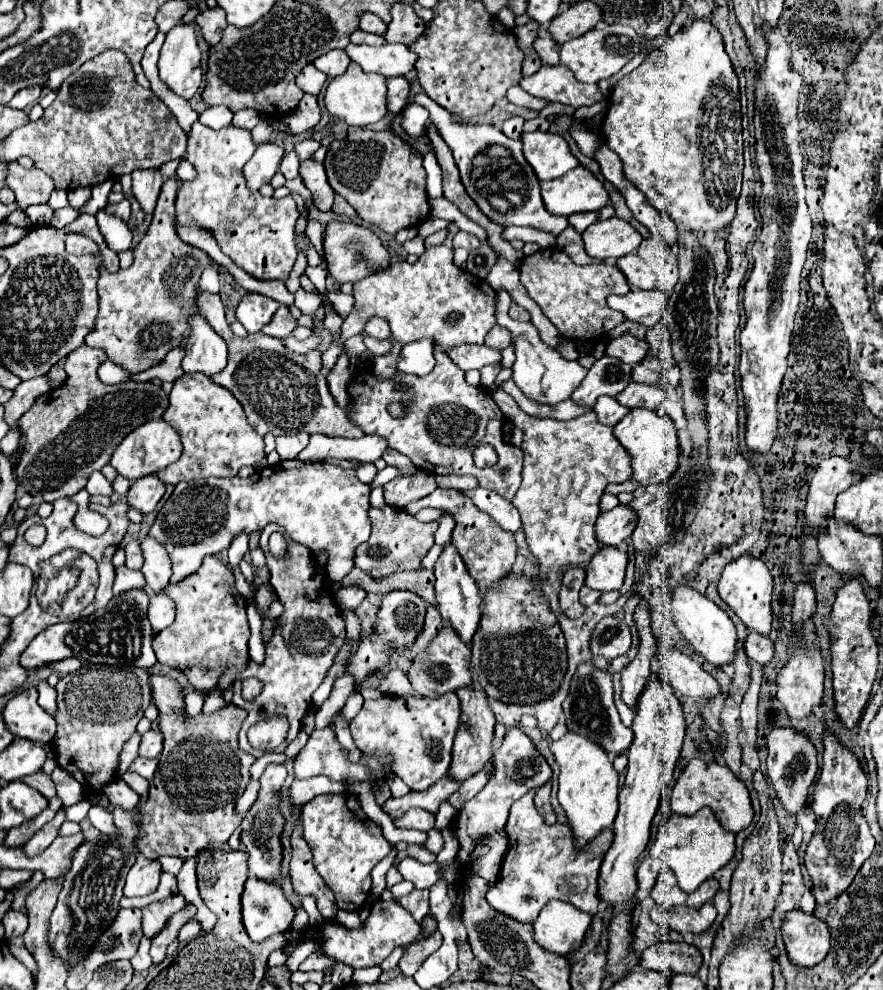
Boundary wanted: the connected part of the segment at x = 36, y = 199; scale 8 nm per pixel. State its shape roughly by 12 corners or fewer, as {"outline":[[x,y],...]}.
{"outline":[[8,164],[6,184],[22,208],[46,204],[54,190],[38,168]]}

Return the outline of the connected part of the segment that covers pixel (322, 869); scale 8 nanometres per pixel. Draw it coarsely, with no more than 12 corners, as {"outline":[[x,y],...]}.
{"outline":[[316,796],[300,818],[338,908],[358,912],[390,852],[356,796]]}

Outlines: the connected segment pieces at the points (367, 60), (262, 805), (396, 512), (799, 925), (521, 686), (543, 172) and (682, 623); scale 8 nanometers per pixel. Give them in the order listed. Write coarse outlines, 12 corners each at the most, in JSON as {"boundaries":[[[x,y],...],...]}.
{"boundaries":[[[348,44],[366,72],[406,76],[418,54],[404,44]],[[266,766],[242,820],[248,870],[278,884],[282,864],[280,790],[286,768]],[[370,508],[356,566],[372,578],[418,570],[438,522]],[[800,908],[784,914],[790,960],[816,966],[830,950],[828,924]],[[510,574],[484,594],[472,674],[538,704],[564,680],[556,614]],[[524,132],[524,158],[540,180],[580,164],[560,134]],[[688,586],[666,604],[674,624],[712,666],[736,658],[736,626]]]}

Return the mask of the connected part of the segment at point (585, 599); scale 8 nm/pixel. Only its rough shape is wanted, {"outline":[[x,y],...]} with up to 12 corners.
{"outline":[[582,586],[580,600],[586,606],[598,602],[602,592]]}

